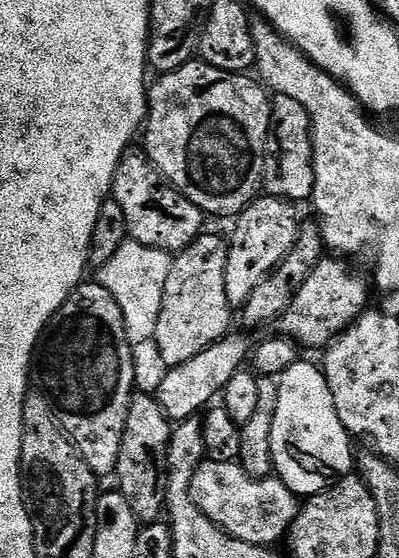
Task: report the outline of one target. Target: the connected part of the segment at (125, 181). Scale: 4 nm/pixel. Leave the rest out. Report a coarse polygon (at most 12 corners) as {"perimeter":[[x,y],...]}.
{"perimeter":[[146,154],[117,164],[130,241],[180,254],[205,215],[166,185]]}

